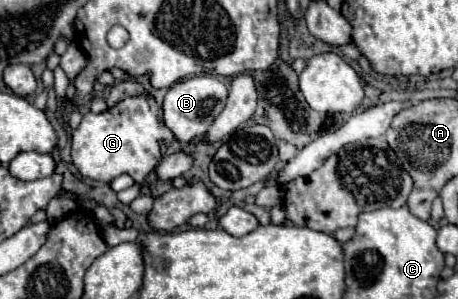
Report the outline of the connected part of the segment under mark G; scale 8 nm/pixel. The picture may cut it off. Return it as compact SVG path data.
M150 94L126 98L102 114L86 114L72 134L72 164L90 180L112 182L126 172L136 184L144 184L162 158L158 140L170 144L172 138L172 132L158 122L158 104Z

